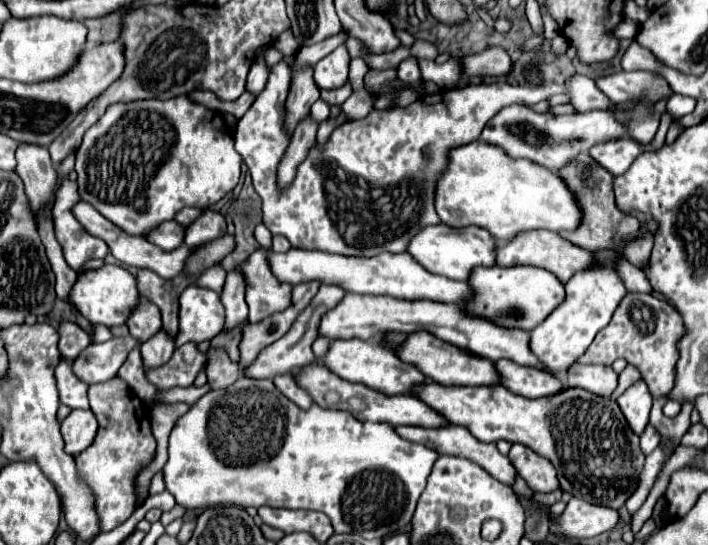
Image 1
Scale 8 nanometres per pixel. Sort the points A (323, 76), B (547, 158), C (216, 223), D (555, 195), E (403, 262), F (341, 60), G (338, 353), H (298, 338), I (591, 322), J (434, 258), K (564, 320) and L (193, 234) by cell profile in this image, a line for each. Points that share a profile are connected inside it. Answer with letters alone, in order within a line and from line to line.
A F
B
C L
D
E
G
H
I K
J

